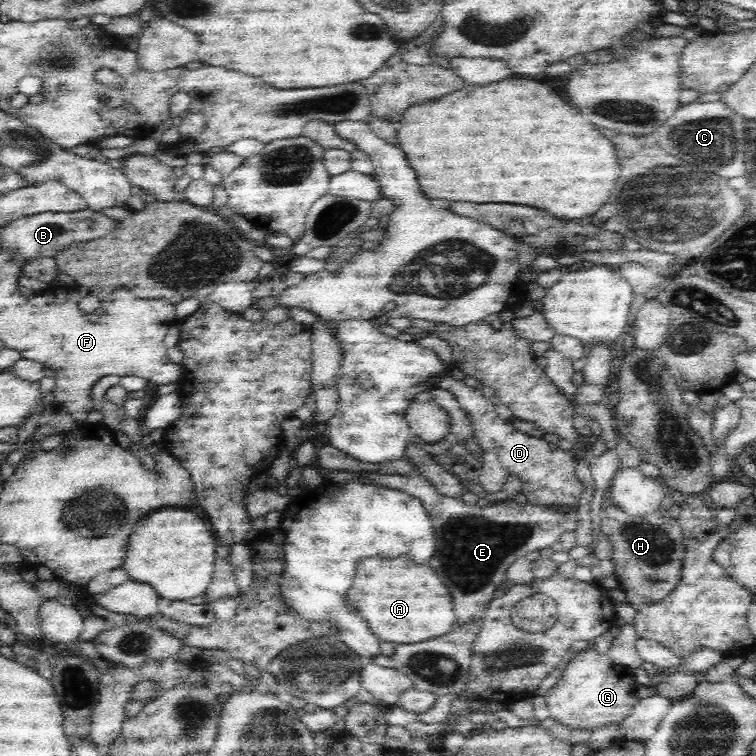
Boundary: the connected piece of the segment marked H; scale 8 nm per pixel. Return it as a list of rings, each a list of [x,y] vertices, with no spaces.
[[[606,506],[600,511],[601,532],[612,543],[610,560],[615,566],[619,588],[628,599],[627,604],[640,610],[661,602],[676,588],[682,574],[683,545],[682,527],[668,509],[658,509],[644,516],[632,516],[621,508]]]

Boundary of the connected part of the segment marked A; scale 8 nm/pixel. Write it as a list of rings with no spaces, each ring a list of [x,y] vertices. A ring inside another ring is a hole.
[[[408,556],[400,558],[362,558],[356,566],[352,590],[346,596],[372,632],[384,642],[416,644],[453,630],[456,622],[452,596],[430,566],[412,564]]]

